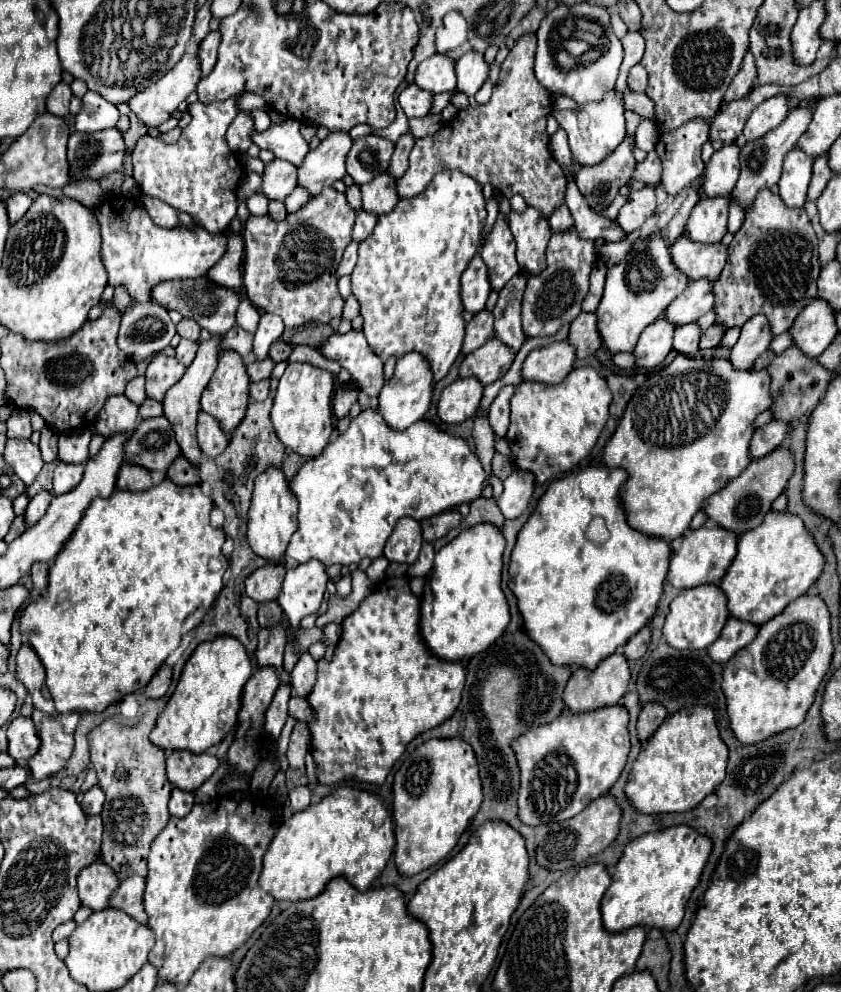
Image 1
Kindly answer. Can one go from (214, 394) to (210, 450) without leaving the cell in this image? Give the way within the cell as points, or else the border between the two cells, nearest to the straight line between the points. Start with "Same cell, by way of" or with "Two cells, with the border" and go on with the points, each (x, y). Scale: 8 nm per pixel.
Two cells, with the border (201, 411), (206, 412), (211, 416), (214, 416), (220, 422), (221, 428), (229, 436)

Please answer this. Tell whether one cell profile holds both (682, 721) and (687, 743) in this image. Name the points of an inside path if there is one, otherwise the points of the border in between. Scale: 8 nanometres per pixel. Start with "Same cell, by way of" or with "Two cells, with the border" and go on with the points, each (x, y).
Same cell, by way of (687, 732)

